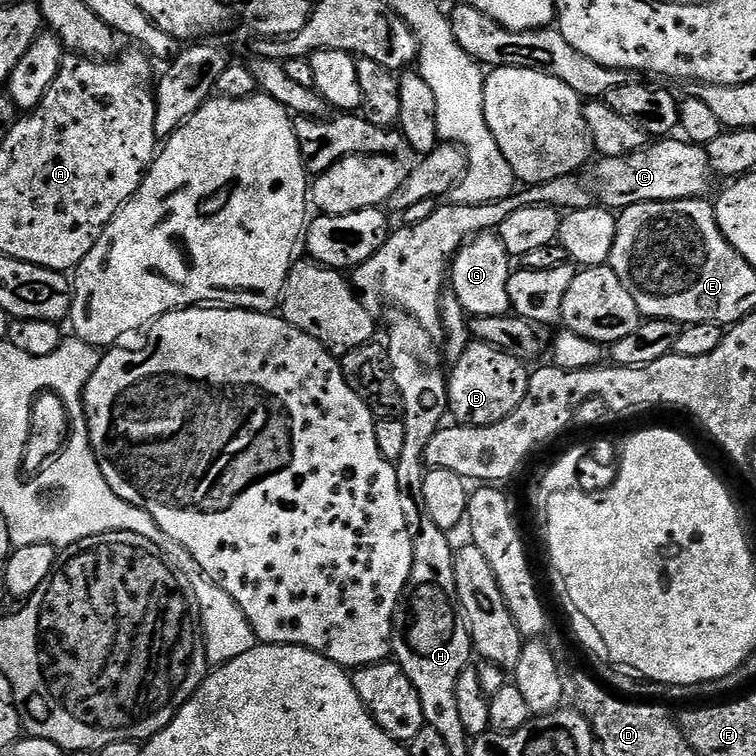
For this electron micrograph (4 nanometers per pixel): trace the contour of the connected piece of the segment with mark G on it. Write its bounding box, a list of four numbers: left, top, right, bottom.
[450,231,512,317]

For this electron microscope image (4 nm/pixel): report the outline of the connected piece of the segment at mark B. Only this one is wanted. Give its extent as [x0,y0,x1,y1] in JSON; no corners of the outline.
[448,343,530,428]

